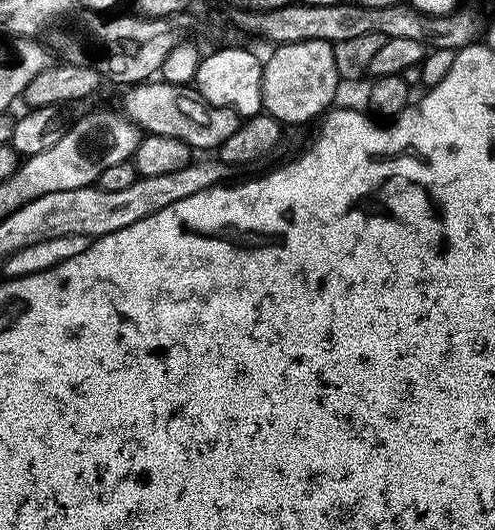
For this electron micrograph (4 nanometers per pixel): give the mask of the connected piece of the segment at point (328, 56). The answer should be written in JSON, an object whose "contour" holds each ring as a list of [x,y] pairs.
{"contour":[[[296,41],[275,46],[273,50],[270,56],[265,56],[262,68],[262,105],[265,114],[283,125],[306,123],[314,118],[317,120],[333,104],[330,102],[340,86],[334,44],[328,41]]]}

